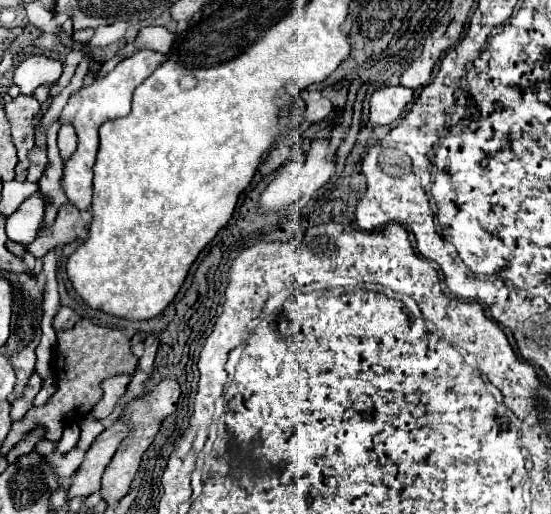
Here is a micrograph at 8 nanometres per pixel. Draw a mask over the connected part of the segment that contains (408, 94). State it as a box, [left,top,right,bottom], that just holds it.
[369,85,413,125]

